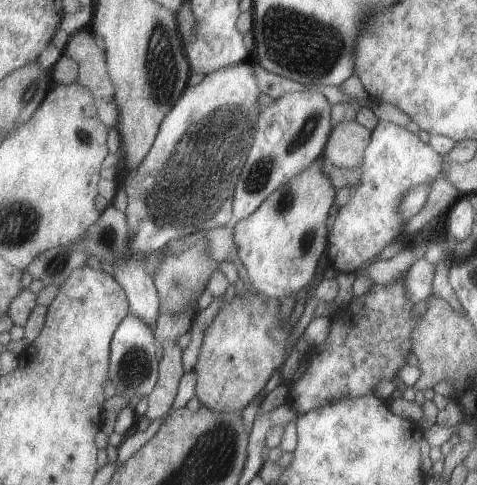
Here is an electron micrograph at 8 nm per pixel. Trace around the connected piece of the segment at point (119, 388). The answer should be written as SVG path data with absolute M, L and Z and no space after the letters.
M129 314L120 323L112 340L112 364L110 365L111 379L115 394L124 397L127 402L138 396L146 398L158 384L159 358L157 357L156 338L153 328L148 326L140 316Z

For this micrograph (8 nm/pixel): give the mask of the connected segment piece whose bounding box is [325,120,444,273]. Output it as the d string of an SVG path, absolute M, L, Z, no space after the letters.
M382 120L372 131L370 144L364 151L364 162L360 164L360 184L351 193L351 200L340 208L332 219L332 228L327 235L325 255L329 264L340 273L356 273L391 242L400 240L404 220L398 214L400 200L413 186L427 184L442 170L443 158L426 140L416 136L406 127Z

